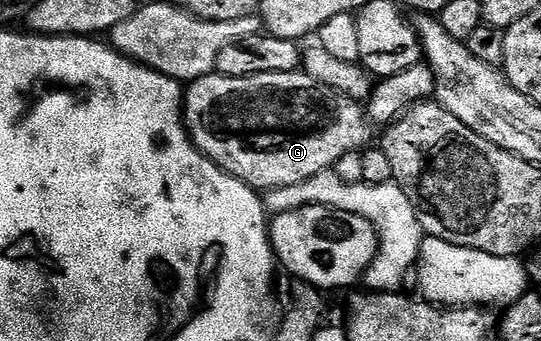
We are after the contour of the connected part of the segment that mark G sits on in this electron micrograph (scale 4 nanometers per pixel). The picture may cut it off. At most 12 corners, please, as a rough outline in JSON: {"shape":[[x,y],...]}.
{"shape":[[300,69],[203,75],[193,145],[260,193],[370,143],[365,108]]}

